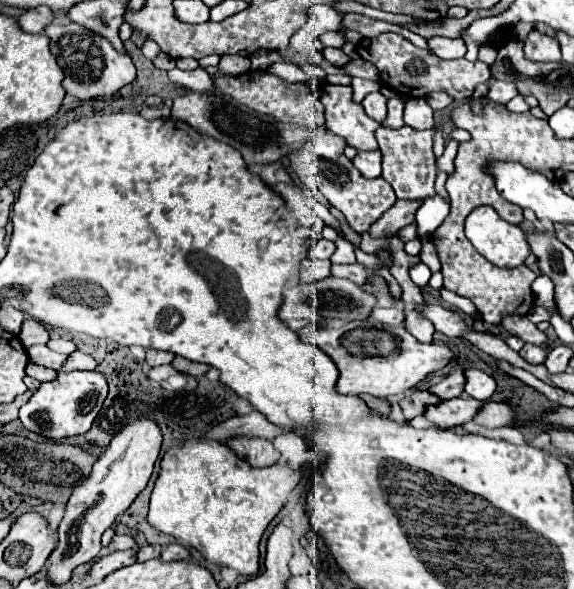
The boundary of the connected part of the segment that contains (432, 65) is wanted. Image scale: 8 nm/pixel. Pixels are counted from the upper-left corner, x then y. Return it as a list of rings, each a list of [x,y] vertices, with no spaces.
[[[381,33],[377,37],[363,39],[357,45],[359,57],[365,61],[371,61],[379,69],[381,81],[395,89],[399,95],[411,95],[411,97],[427,97],[433,91],[447,91],[455,101],[467,101],[475,87],[479,83],[489,81],[491,71],[483,61],[467,61],[467,59],[453,59],[443,61],[437,55],[431,55],[429,51],[423,51],[415,47],[411,41],[397,33]]]

